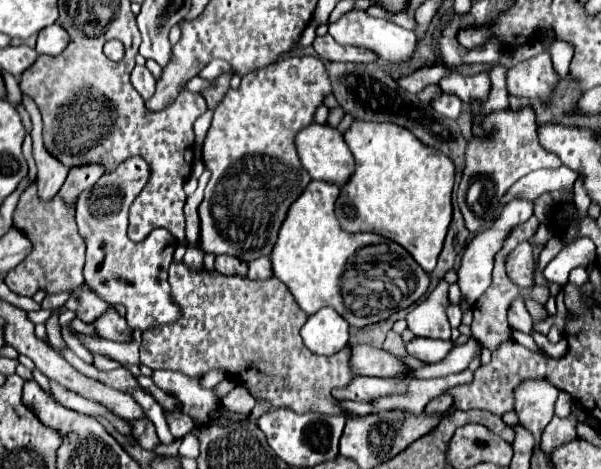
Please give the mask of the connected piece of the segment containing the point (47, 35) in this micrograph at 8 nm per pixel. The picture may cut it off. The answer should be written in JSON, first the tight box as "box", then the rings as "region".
{"box":[36,22,68,56],"region":[[[54,22],[54,24],[50,24],[50,28],[44,28],[38,34],[36,52],[54,56],[54,54],[60,54],[66,46],[68,46],[68,34],[58,22]]]}

